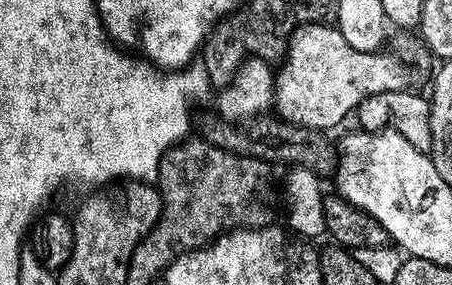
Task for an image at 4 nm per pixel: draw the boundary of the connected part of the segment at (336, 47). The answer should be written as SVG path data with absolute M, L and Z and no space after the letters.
M300 24L291 35L280 69L274 74L274 108L280 118L292 125L331 131L327 129L350 118L369 95L408 88L407 69L396 57L390 57L387 51L362 53L349 47L345 35L334 24Z

